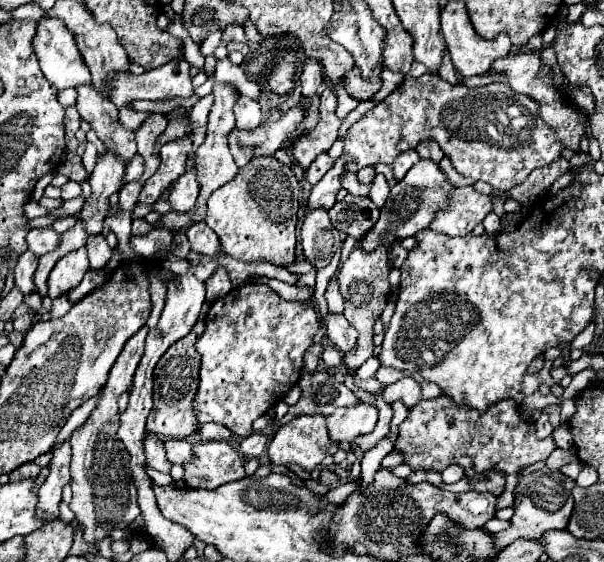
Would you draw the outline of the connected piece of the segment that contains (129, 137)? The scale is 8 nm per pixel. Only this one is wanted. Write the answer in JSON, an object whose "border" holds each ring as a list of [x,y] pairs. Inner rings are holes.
{"border":[[[83,85],[83,89],[77,89],[77,93],[79,97],[75,107],[81,119],[91,125],[111,153],[115,153],[123,163],[129,163],[137,153],[135,133],[119,123],[119,109],[111,101],[103,101],[93,85]]]}

